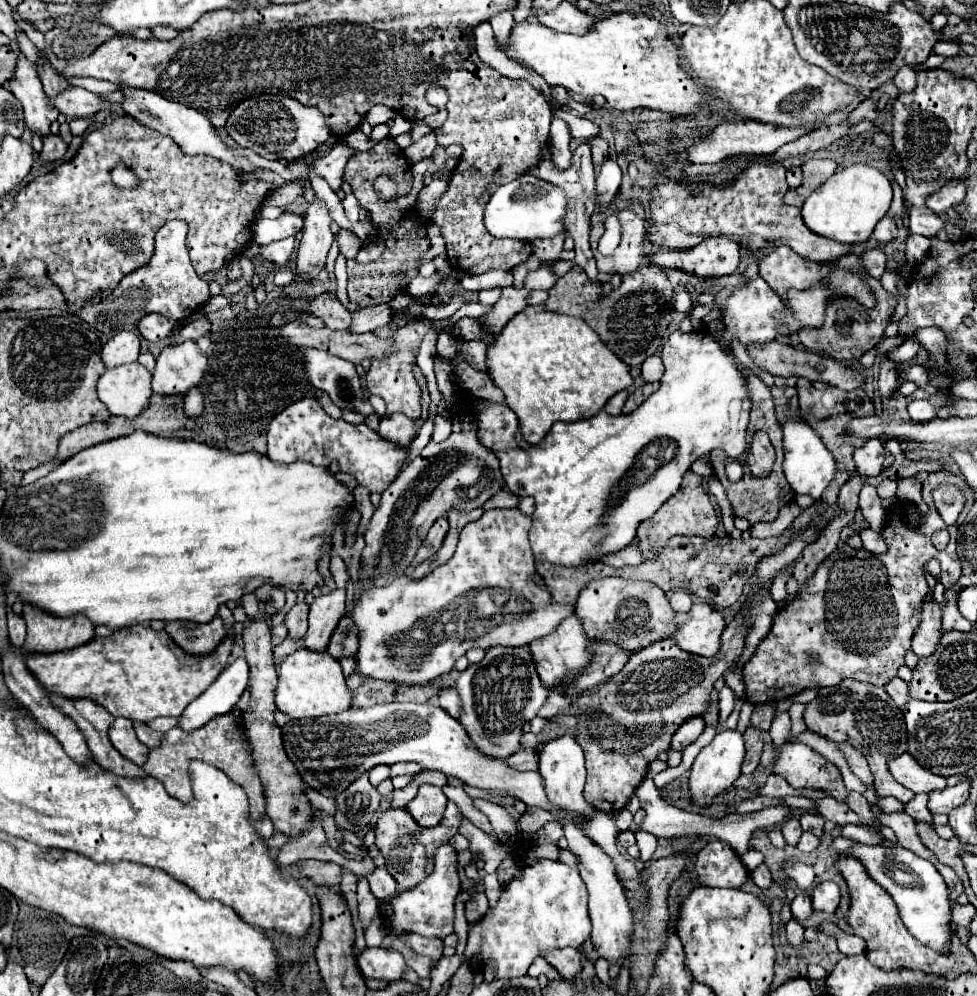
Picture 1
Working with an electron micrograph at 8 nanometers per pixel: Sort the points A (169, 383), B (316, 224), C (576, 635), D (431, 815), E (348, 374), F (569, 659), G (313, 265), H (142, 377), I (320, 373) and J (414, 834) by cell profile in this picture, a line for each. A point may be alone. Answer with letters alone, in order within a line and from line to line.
A
B G
C F
D
E I
H
J

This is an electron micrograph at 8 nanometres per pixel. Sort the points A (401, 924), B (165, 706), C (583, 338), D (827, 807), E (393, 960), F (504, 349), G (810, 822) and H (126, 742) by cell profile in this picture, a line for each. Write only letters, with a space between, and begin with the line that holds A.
A
B
C F
D
E
G
H

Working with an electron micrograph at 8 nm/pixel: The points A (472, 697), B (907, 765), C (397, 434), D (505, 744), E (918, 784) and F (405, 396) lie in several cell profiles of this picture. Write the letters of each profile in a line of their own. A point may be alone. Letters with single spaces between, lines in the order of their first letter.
A D
B E
C
F

